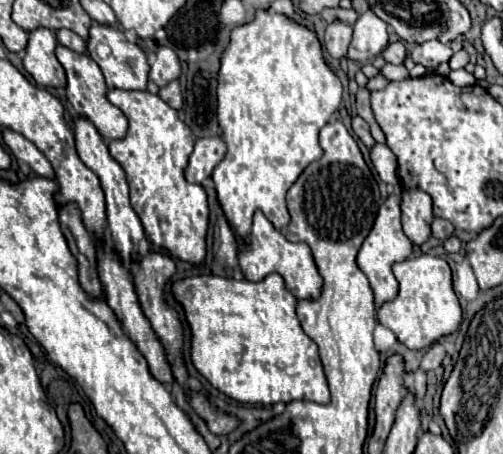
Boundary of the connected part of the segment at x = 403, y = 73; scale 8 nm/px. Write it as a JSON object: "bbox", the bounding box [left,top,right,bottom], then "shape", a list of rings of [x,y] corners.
{"bbox":[380,64,410,81],"shape":[[[385,64],[385,66],[380,70],[380,72],[389,80],[389,81],[400,81],[410,77],[408,69],[402,65],[392,65]]]}

